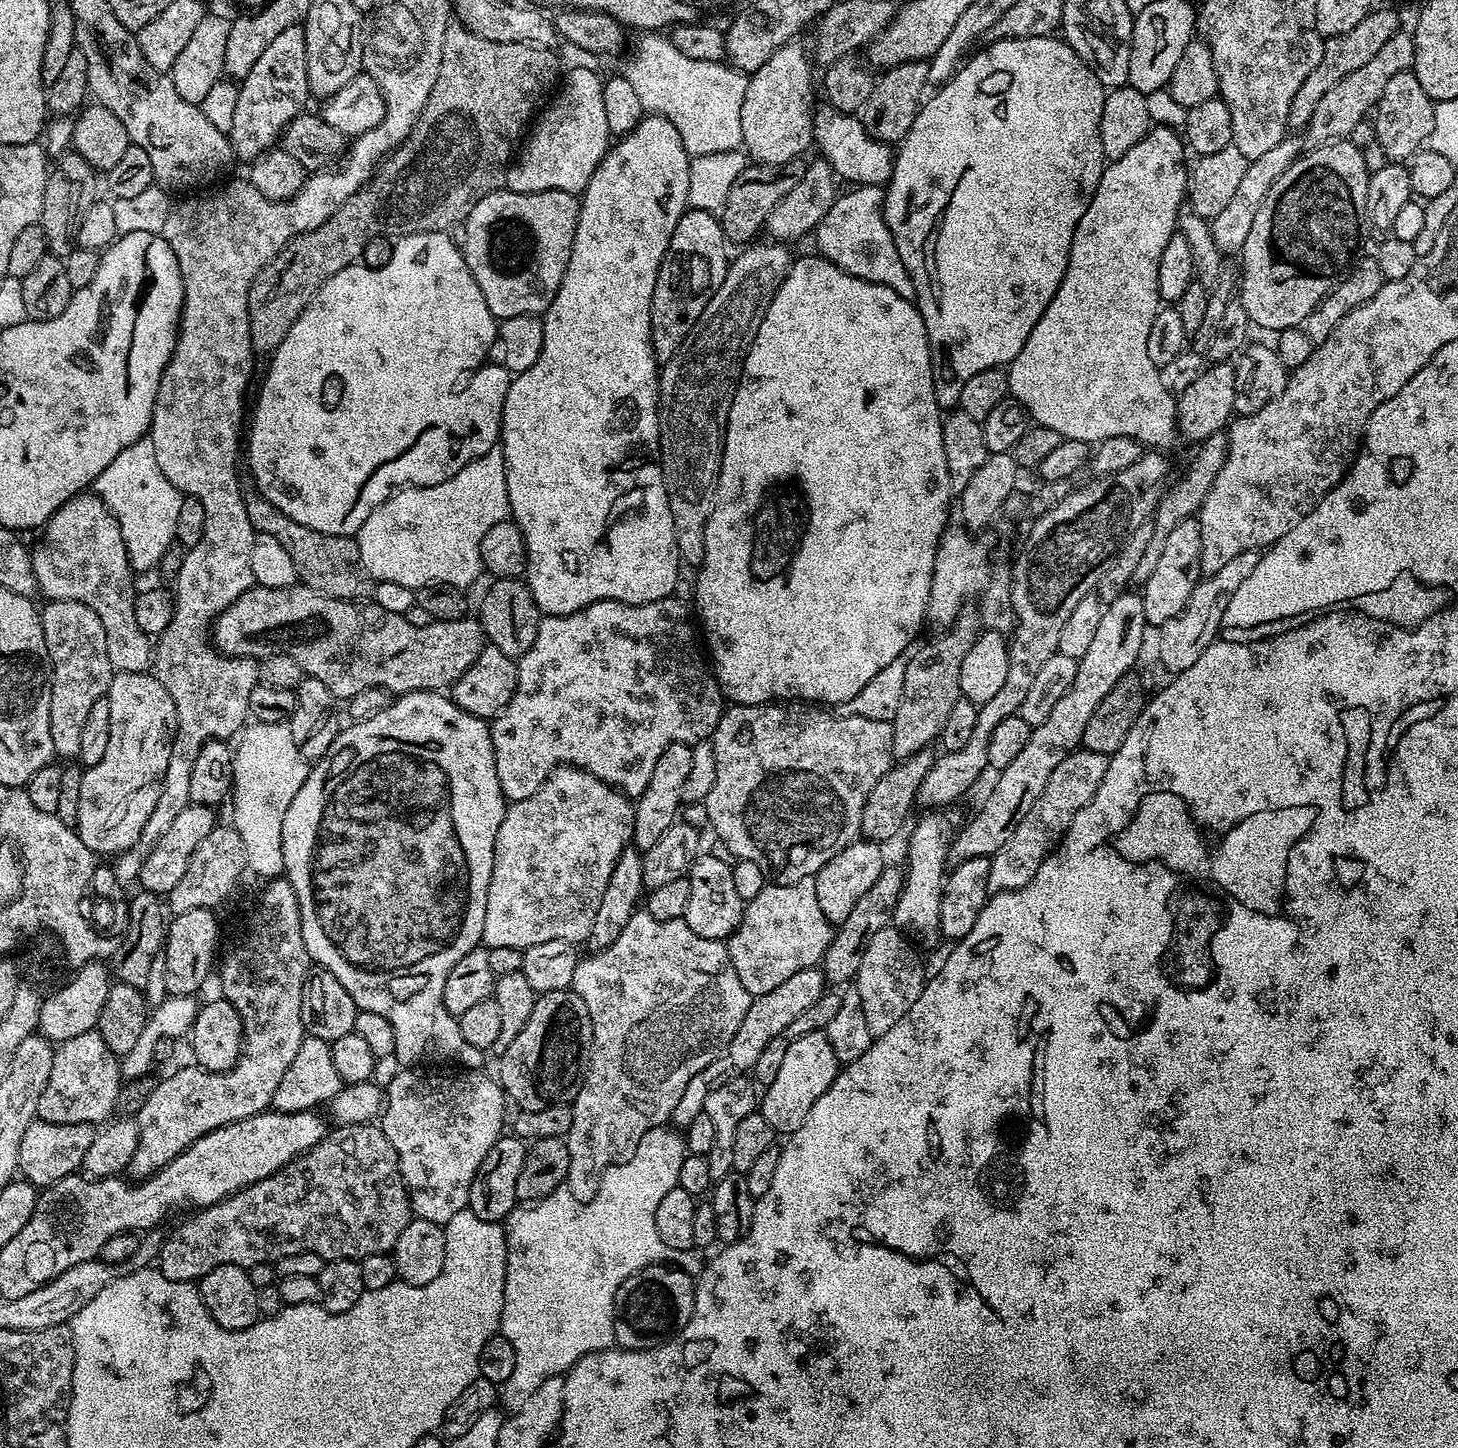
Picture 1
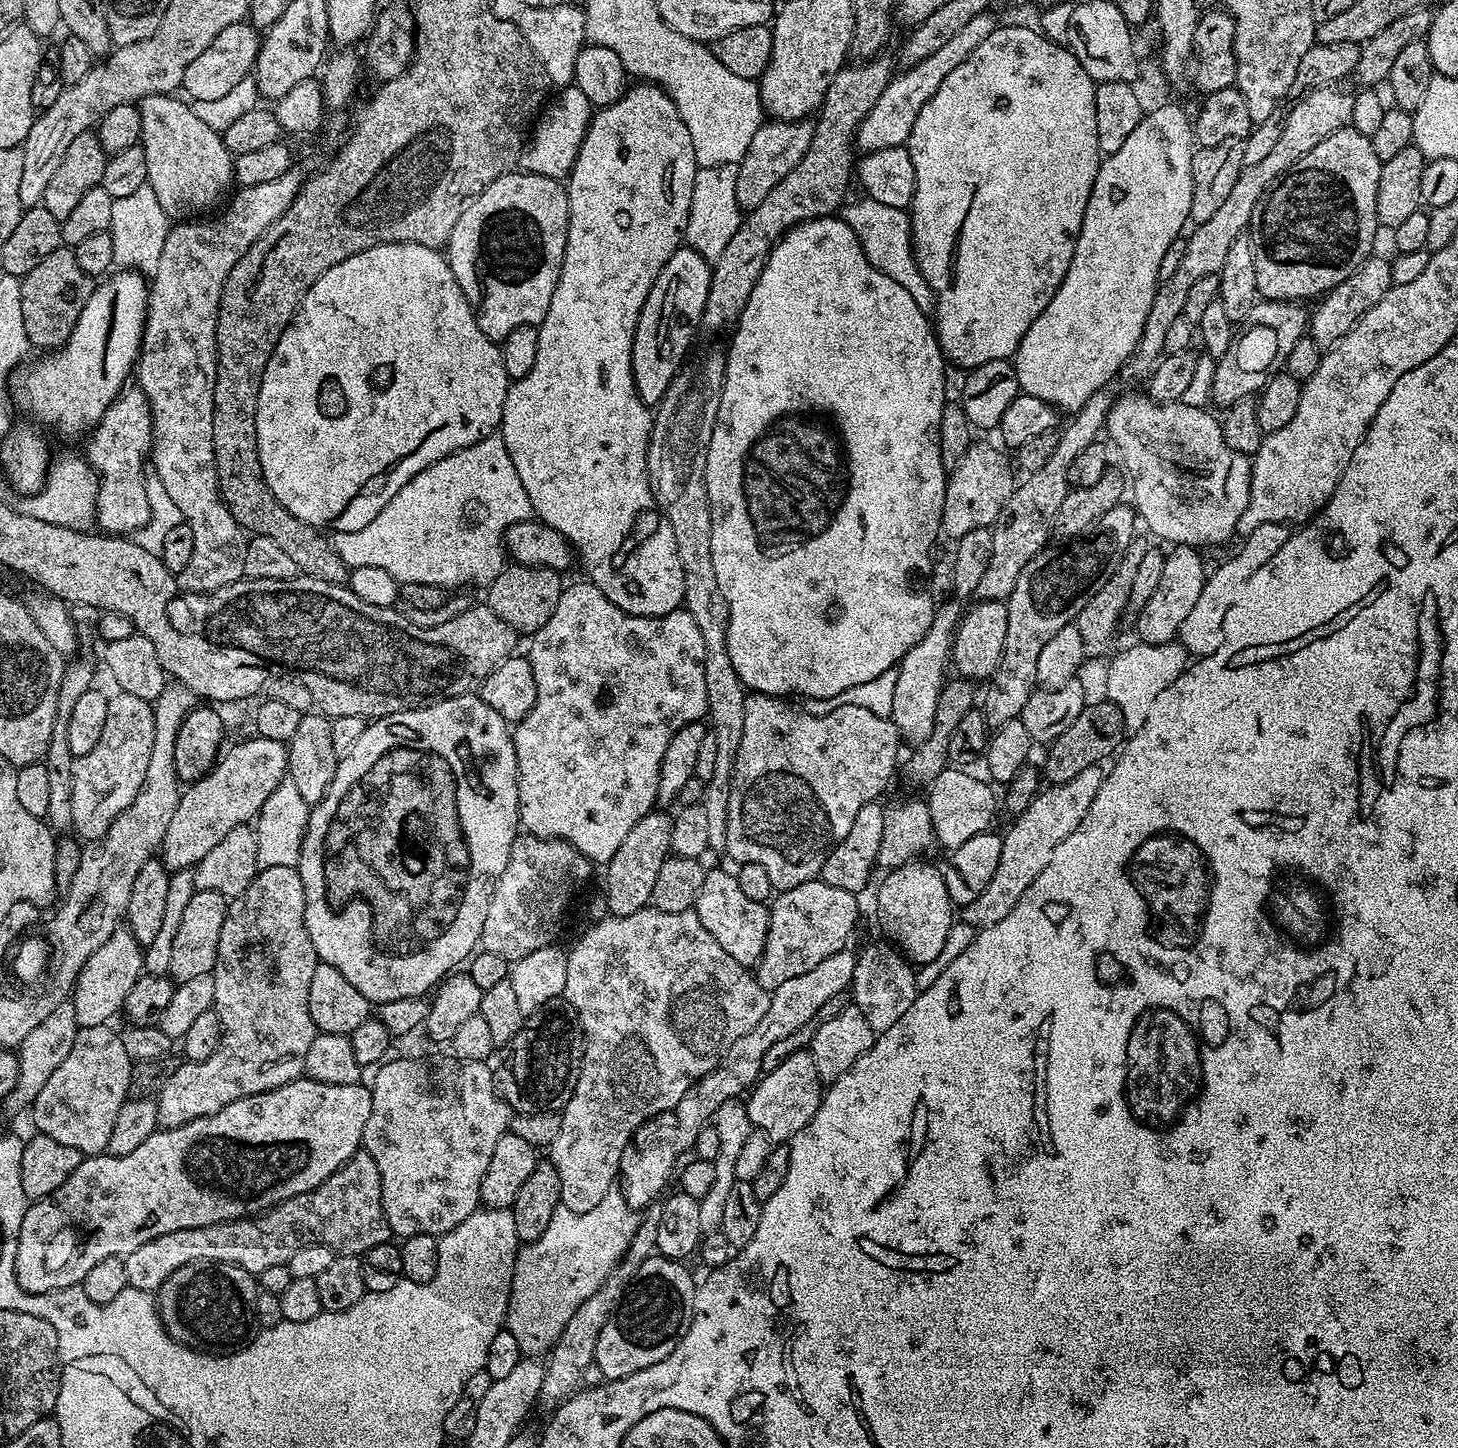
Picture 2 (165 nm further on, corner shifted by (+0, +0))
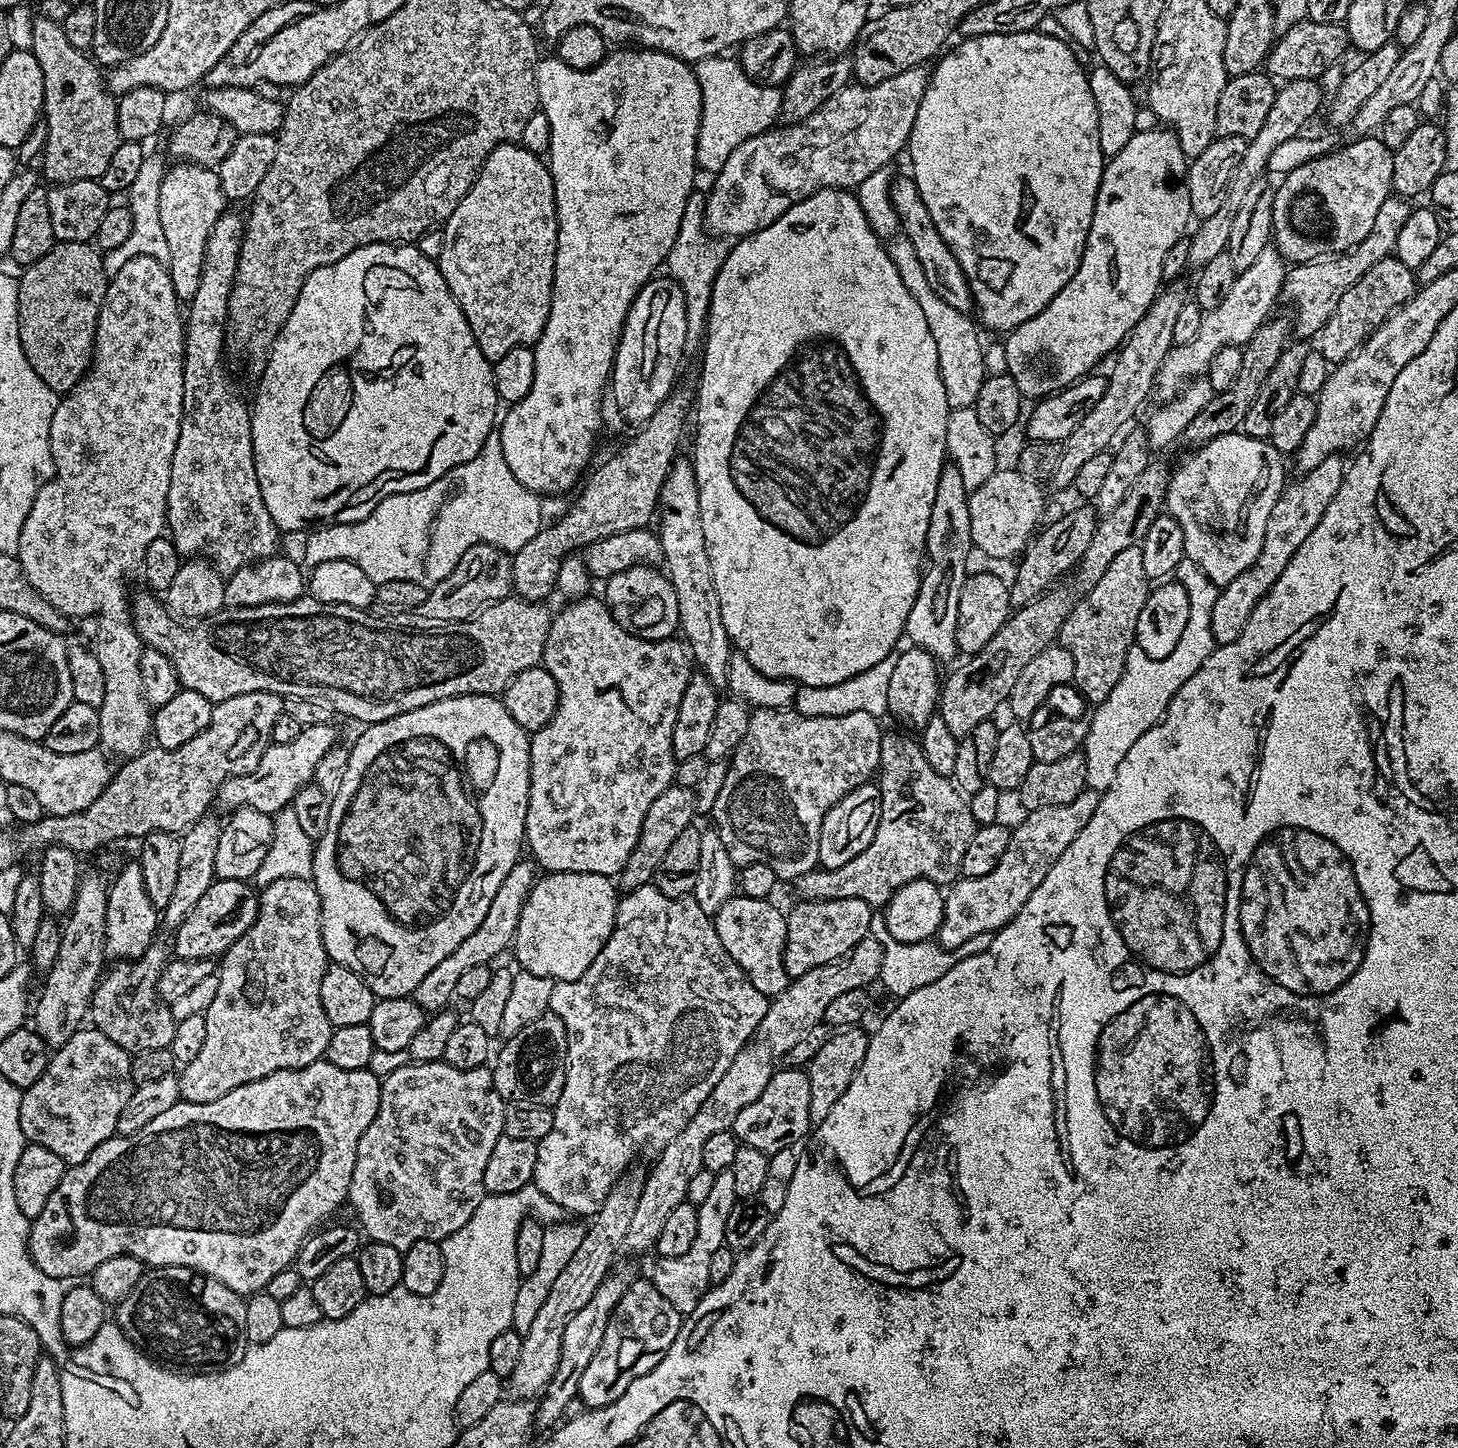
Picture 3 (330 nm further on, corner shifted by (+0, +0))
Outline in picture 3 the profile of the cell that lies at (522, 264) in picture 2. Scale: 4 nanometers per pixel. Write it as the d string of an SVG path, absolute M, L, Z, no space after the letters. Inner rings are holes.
M519 142L499 144L478 169L475 182L442 225L442 232L444 245L438 255L440 273L446 278L446 286L450 286L458 306L462 306L466 322L470 322L478 350L494 362L510 354L510 350L535 345L550 318L558 242L556 191L547 163Z

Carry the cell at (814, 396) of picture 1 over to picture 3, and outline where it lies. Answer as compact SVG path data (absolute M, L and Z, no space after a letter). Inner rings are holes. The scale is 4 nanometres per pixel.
M819 188L819 189L818 189L818 191L817 191L817 192L815 192L815 193L814 193L814 194L810 194L810 195L809 195L809 196L808 196L808 197L807 197L807 198L806 198L806 199L805 199L805 200L803 200L803 201L802 201L802 202L798 202L798 203L797 203L797 204L795 204L795 205L794 205L794 206L790 206L790 210L786 210L786 211L785 211L785 212L784 212L784 213L782 213L782 215L781 215L781 216L780 216L780 217L778 217L778 219L776 219L776 220L775 220L775 221L774 221L774 222L770 222L770 226L766 226L766 227L765 227L765 228L759 228L759 229L758 229L758 231L757 231L757 232L751 232L751 233L750 233L750 235L748 235L748 236L745 236L745 237L743 237L743 238L740 238L740 239L737 239L737 240L736 240L736 241L735 241L735 243L733 243L733 244L736 244L736 245L734 245L734 246L733 246L733 248L732 248L732 245L731 245L731 247L729 247L729 248L728 248L728 249L727 249L727 252L726 252L726 255L725 255L725 258L724 258L724 261L723 261L723 262L722 262L722 270L718 270L718 274L717 274L717 275L716 275L716 277L715 277L715 278L714 278L714 286L713 286L713 287L712 287L712 297L711 297L711 298L710 298L710 306L709 306L709 307L708 307L708 322L707 322L707 325L706 325L706 327L705 327L705 330L704 330L704 334L703 334L703 337L702 337L702 345L703 345L703 344L704 344L704 357L702 357L702 358L701 358L701 360L700 360L700 381L698 381L698 382L697 382L697 384L696 384L696 388L695 388L695 387L694 387L694 420L695 420L695 416L696 416L696 441L694 441L694 442L693 442L693 444L692 444L692 456L691 456L691 455L690 455L690 463L691 463L691 465L692 465L692 469L693 469L693 470L694 470L694 474L695 474L695 475L696 475L696 481L697 481L697 482L698 482L698 506L699 506L699 507L700 507L700 509L701 509L701 510L702 510L702 534L706 534L706 554L710 554L710 570L711 570L711 571L712 571L712 573L713 573L713 574L714 574L714 590L715 590L715 591L716 591L716 593L717 593L717 594L718 594L718 606L719 606L719 607L720 607L720 609L721 609L721 610L722 610L722 626L726 626L726 634L727 634L727 635L728 635L728 638L729 638L729 640L731 640L731 641L732 641L732 646L733 646L733 649L735 649L735 651L737 651L737 652L741 652L741 653L742 653L742 654L743 654L743 655L744 655L744 656L745 656L745 657L746 657L746 658L750 658L750 666L754 666L754 670L762 670L762 674L766 674L766 675L767 675L767 676L769 676L769 677L770 677L770 679L771 679L771 680L793 680L793 682L794 682L794 683L796 683L796 685L798 685L798 686L799 686L799 685L802 685L802 684L805 684L805 685L806 685L806 686L834 686L834 685L835 685L835 684L837 684L837 683L838 683L838 682L846 682L846 678L854 678L854 674L862 674L862 670L870 670L870 666L875 666L875 665L876 665L876 664L877 664L877 662L882 662L882 658L886 658L886 657L887 657L887 656L890 656L890 655L893 655L893 652L894 652L894 649L892 649L892 647L894 647L894 646L895 646L895 644L896 644L896 643L898 643L898 642L899 642L899 640L900 640L900 636L901 636L901 640L902 640L902 637L903 637L903 636L904 636L904 635L905 635L905 630L904 630L904 624L905 624L905 622L907 622L907 621L908 621L908 619L909 619L909 618L910 618L910 606L914 606L914 598L915 598L915 597L916 597L916 595L917 595L917 594L918 594L918 586L919 586L919 585L920 585L920 577L921 577L921 575L922 575L922 565L923 565L923 564L924 564L924 563L925 563L925 560L926 560L926 526L930 526L930 509L931 509L931 508L932 508L932 507L934 507L934 490L938 490L938 478L939 478L939 477L940 477L940 475L941 475L941 474L942 474L942 470L943 470L943 469L944 469L944 466L945 466L945 463L946 463L946 457L947 457L947 456L948 456L948 450L947 450L947 442L946 442L946 420L947 420L947 416L948 416L948 412L949 412L949 407L948 407L948 403L947 403L947 402L946 402L946 386L942 386L942 374L941 374L941 373L940 373L940 371L939 371L939 370L938 370L938 346L934 346L934 338L933 338L933 336L931 336L931 334L930 334L930 326L926 326L926 314L922 314L922 306L918 306L918 302L914 302L914 294L910 294L910 290L906 290L906 285L905 285L905 284L903 284L903 282L902 282L902 278L898 278L898 270L897 270L897 269L896 269L896 267L895 267L895 266L894 266L894 262L890 262L890 254L889 254L889 253L888 253L888 249L887 249L887 247L886 247L886 244L885 244L885 241L884 241L884 240L883 240L883 239L881 239L881 237L879 237L879 236L876 236L876 235L875 235L875 234L874 234L874 230L873 230L873 229L872 229L872 227L871 227L871 226L870 226L870 222L869 222L869 221L868 221L868 219L867 219L867 218L866 218L866 214L862 214L862 206L861 206L861 205L860 205L860 203L859 203L859 202L858 202L858 198L857 198L857 197L856 197L856 196L855 196L855 195L854 195L854 194L853 194L853 193L852 193L852 192L851 192L851 191L848 191L848 190L845 190L845 189L842 189L842 188Z

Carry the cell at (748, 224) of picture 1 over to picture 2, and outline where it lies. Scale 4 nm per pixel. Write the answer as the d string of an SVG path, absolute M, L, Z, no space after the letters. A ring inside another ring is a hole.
M769 119L761 123L758 134L750 142L750 150L740 160L738 170L738 206L741 210L757 208L762 203L762 198L802 162L806 150L810 150L812 141L812 130L814 124L811 119L802 120L774 120Z

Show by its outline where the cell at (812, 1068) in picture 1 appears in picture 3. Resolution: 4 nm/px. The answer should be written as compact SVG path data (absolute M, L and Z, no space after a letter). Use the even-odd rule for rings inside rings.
M784 1066L781 1072L780 1069L773 1071L770 1082L766 1082L766 1090L762 1090L762 1094L738 1114L730 1130L741 1144L771 1154L796 1146L807 1132L809 1135L812 1127L808 1073L796 1066Z

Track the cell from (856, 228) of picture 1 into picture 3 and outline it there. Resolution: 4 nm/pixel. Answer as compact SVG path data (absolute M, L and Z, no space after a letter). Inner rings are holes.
M897 234L891 237L886 247L890 254L890 262L894 262L898 270L898 278L902 278L906 290L914 294L914 302L918 302L918 306L922 306L922 314L926 314L926 326L930 326L934 346L938 346L938 370L942 374L942 386L946 386L946 402L949 409L973 407L978 398L978 390L982 390L982 382L986 379L984 344L980 341L981 329L977 321L967 312L954 310L954 306L950 306L945 299L938 296L934 286L930 286L926 270L922 270L922 265L918 262L918 253L915 252L914 246L910 246L907 236Z

